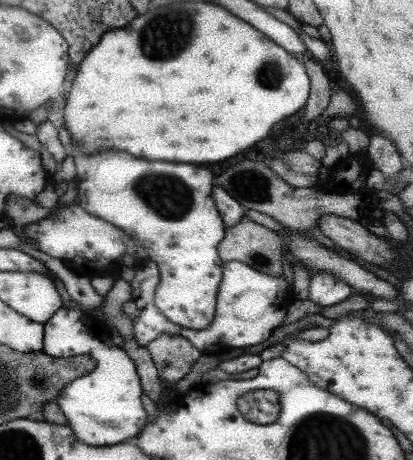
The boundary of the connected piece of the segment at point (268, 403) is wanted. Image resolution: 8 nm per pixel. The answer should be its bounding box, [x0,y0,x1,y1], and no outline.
[236,391,279,425]

